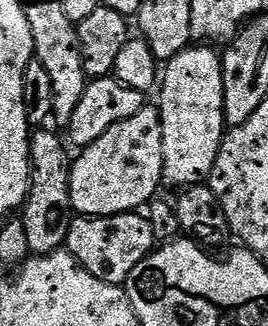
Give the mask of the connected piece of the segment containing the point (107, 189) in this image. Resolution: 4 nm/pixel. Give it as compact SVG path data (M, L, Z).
M146 104L127 120L115 124L95 144L84 147L71 166L71 204L78 215L102 218L132 214L148 207L163 186L163 128L161 111Z

